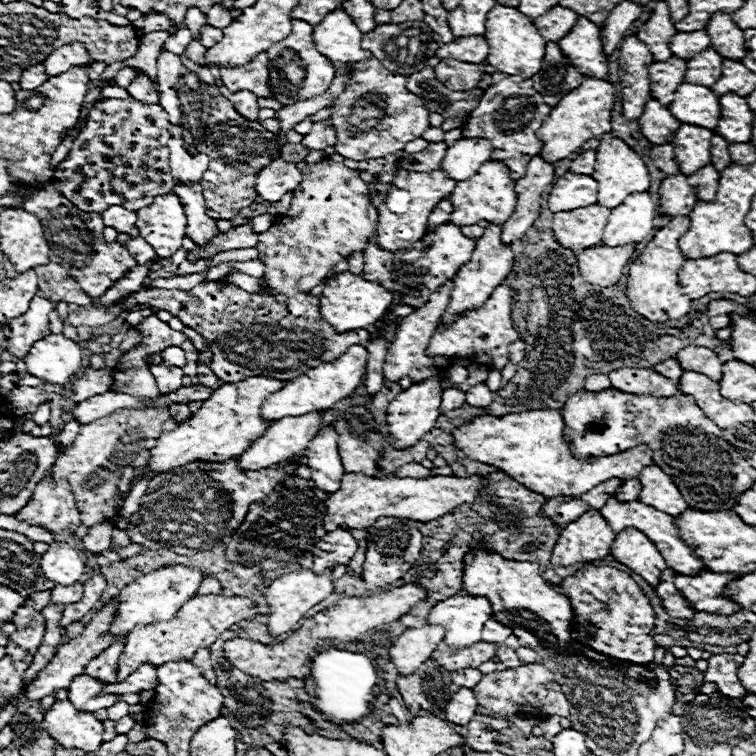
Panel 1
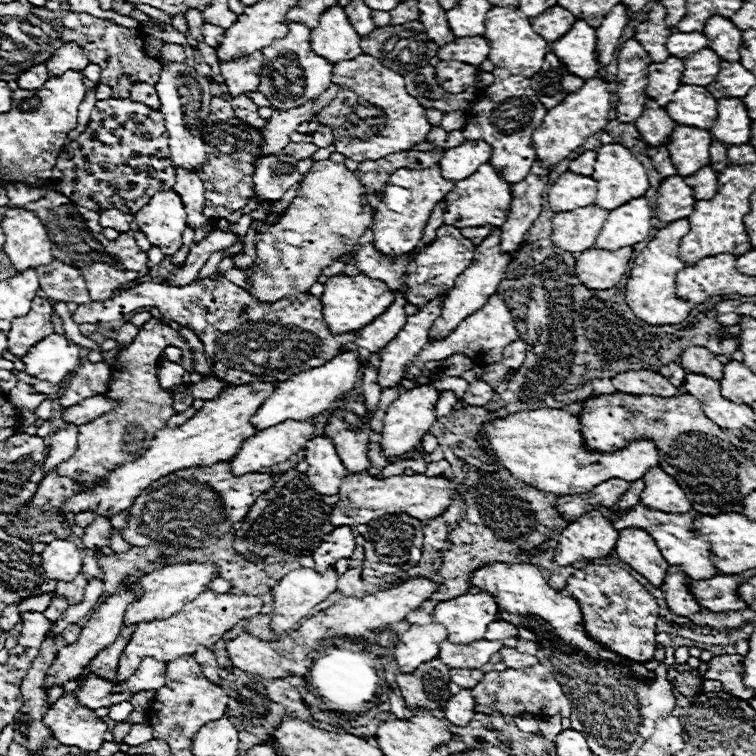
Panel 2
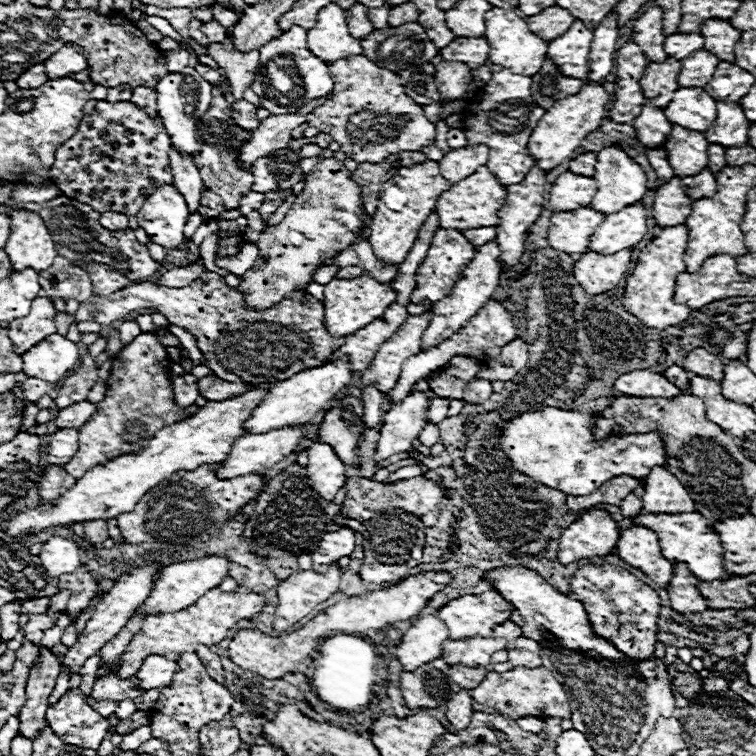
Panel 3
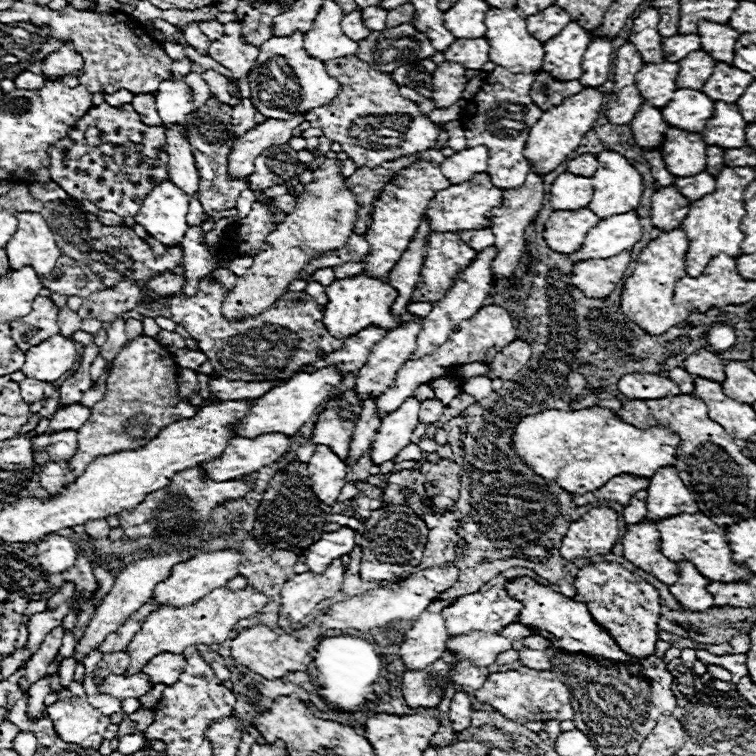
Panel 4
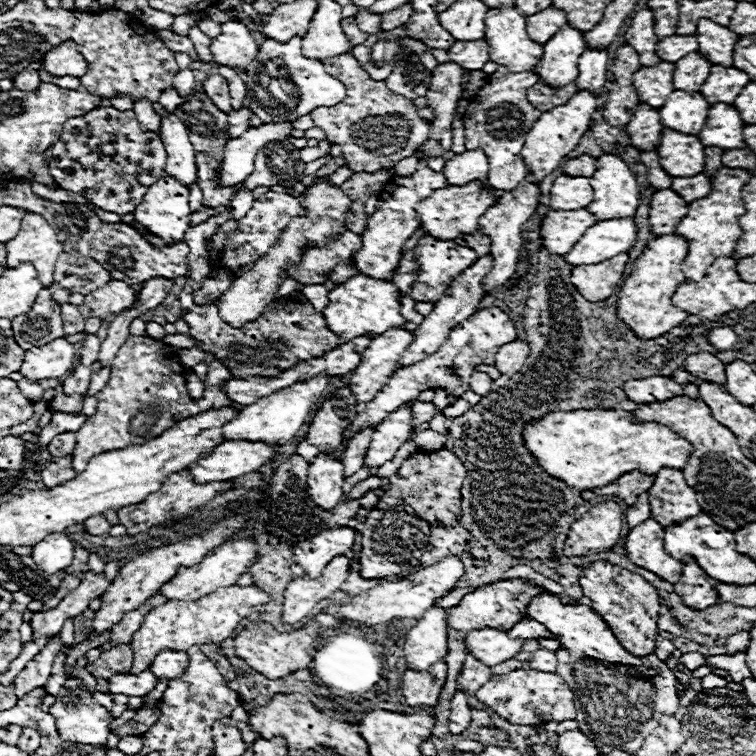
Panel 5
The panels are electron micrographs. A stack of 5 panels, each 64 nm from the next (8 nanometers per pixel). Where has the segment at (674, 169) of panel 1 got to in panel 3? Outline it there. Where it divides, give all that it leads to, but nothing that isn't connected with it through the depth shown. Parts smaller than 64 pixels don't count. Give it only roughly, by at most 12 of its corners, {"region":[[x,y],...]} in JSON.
{"region":[[664,148],[646,150],[646,158],[662,182],[674,178]]}

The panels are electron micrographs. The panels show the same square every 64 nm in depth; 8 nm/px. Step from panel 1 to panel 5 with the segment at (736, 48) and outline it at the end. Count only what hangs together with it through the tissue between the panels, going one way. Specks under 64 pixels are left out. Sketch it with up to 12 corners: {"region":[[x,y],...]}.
{"region":[[710,20],[698,22],[698,52],[732,66],[738,36]]}

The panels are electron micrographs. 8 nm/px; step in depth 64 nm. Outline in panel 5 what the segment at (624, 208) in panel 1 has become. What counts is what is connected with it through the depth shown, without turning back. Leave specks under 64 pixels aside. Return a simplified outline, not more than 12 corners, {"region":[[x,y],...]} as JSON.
{"region":[[632,218],[596,222],[564,254],[570,266],[598,264],[636,242]]}

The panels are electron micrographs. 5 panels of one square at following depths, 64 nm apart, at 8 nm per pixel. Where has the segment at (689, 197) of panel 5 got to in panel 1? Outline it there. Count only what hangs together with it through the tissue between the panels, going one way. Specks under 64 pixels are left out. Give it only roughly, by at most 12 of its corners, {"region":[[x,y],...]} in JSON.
{"region":[[712,164],[688,176],[700,200],[714,200],[720,172]]}

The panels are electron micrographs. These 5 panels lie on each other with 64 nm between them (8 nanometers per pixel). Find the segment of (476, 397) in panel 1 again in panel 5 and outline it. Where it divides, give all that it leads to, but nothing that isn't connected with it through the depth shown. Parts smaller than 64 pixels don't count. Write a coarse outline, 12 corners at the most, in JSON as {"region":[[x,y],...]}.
{"region":[[474,372],[470,390],[480,396],[492,392],[492,378],[486,372]]}

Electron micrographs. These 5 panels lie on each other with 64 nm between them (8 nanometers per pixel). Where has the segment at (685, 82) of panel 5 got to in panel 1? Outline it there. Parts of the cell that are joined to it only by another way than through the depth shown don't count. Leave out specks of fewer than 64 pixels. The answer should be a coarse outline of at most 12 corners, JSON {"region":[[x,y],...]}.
{"region":[[716,50],[690,58],[684,82],[712,86],[724,58]]}

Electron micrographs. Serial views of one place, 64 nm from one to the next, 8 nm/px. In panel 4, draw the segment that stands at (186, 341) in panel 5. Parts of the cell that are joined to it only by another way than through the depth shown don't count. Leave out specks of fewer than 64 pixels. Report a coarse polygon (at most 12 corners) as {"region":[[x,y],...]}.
{"region":[[162,330],[156,338],[164,346],[186,348],[176,332]]}

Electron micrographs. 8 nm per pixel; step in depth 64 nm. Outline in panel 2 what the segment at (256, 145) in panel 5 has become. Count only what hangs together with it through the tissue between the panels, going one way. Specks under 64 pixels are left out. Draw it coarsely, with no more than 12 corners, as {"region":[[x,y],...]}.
{"region":[[338,92],[322,96],[288,112],[274,110],[260,128],[260,150],[270,156],[290,144],[288,134],[308,122]]}

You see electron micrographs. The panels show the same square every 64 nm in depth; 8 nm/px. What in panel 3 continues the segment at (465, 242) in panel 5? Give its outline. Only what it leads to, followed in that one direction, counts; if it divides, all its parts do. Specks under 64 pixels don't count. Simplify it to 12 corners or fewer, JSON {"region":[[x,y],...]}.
{"region":[[494,228],[466,230],[464,238],[474,248],[496,238]]}

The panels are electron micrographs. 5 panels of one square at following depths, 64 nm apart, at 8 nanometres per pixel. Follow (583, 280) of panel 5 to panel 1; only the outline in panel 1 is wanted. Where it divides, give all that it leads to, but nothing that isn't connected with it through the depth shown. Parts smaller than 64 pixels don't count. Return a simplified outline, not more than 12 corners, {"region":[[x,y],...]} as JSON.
{"region":[[594,246],[578,254],[580,276],[614,286],[634,246]]}

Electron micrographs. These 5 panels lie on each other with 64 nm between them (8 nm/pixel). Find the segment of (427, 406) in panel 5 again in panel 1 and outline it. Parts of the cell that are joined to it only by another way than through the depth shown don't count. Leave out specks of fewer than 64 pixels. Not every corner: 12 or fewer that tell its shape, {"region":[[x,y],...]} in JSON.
{"region":[[448,388],[442,394],[440,414],[460,408],[466,402],[464,392]]}

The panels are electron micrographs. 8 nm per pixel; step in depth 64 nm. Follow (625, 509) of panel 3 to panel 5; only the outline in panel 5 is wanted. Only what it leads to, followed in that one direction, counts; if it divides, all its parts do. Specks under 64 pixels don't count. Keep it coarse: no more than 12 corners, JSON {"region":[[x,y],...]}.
{"region":[[640,494],[626,510],[630,528],[650,518],[648,494]]}

